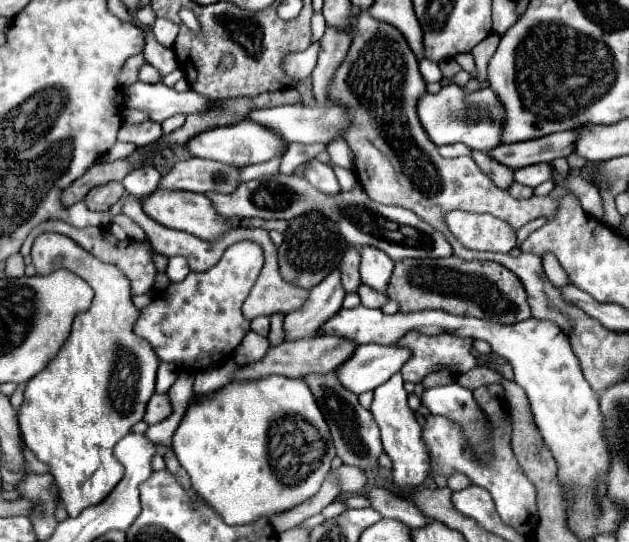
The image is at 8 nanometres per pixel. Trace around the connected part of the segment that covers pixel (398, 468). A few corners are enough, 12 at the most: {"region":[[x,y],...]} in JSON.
{"region":[[401,374],[373,392],[371,414],[401,492],[427,478],[429,454]]}

